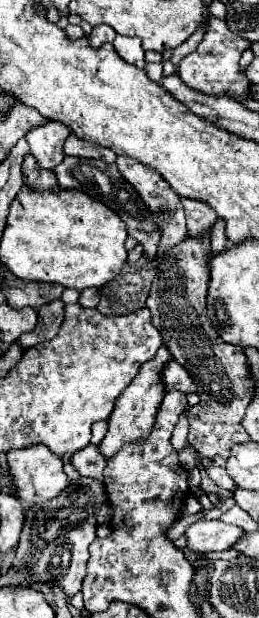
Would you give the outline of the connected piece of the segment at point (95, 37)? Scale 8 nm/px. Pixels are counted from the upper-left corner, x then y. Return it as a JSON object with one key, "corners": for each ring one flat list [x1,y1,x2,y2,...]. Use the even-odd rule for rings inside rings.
{"corners":[[98,25,92,29,90,35,86,35,86,39,92,47,100,47,102,43,112,43,114,37,116,37,116,31,110,25]]}

